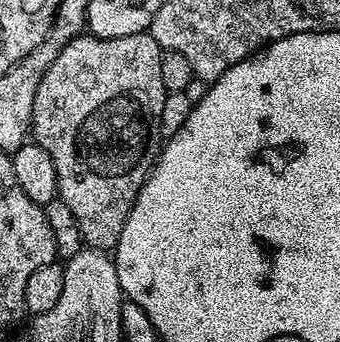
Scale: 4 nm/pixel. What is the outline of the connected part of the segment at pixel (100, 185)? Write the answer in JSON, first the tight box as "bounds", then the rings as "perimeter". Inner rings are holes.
{"bounds":[31,31,167,249],"perimeter":[[[148,31],[106,40],[82,34],[63,46],[59,58],[51,62],[39,82],[31,136],[47,154],[51,154],[51,162],[55,162],[58,197],[67,202],[71,214],[75,214],[82,241],[90,248],[116,249],[139,190],[145,185],[145,177],[159,155],[157,127],[167,95],[163,86],[162,55],[159,42],[155,42]]]}

